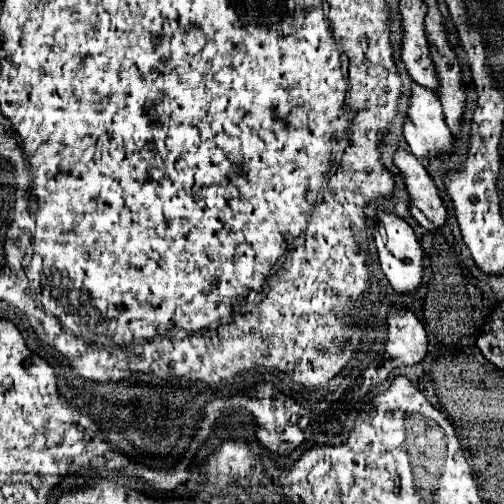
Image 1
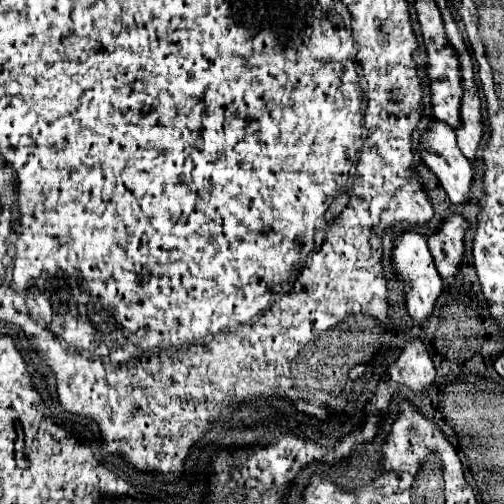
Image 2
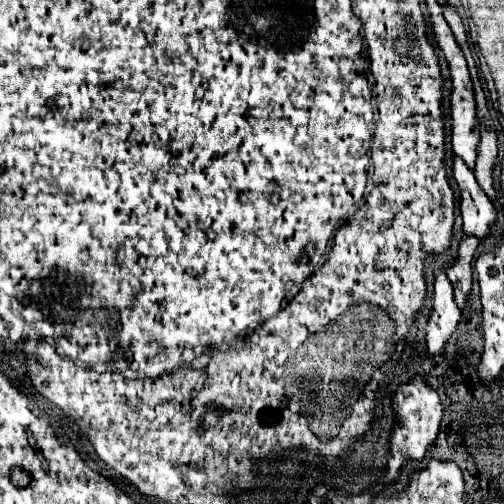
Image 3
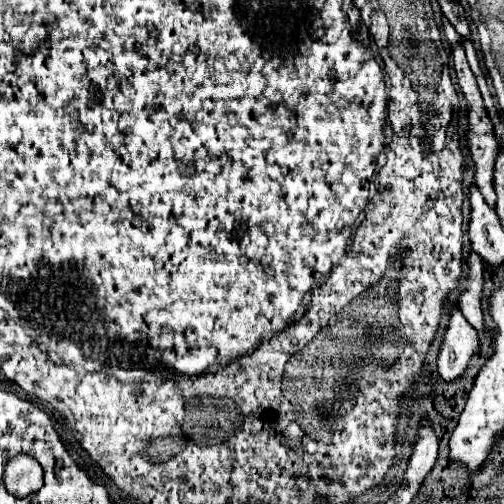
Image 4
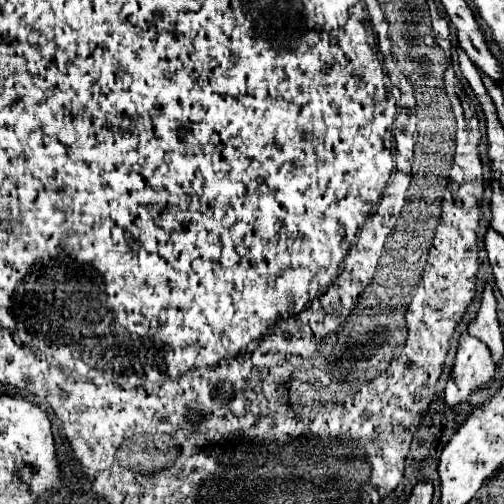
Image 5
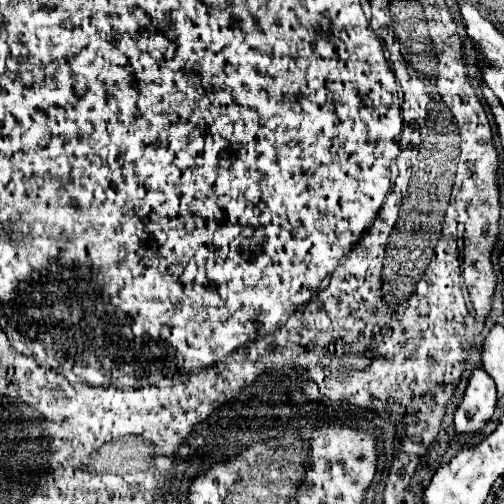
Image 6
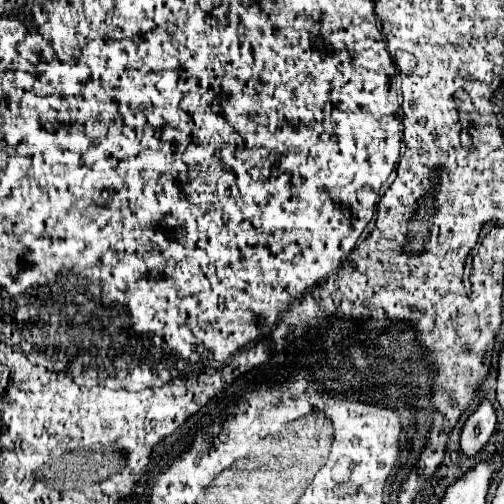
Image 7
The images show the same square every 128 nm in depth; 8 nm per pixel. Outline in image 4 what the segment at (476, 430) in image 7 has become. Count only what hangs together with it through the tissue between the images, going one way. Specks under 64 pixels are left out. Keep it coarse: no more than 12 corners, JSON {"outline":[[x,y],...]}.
{"outline":[[452,306],[438,348],[444,380],[462,376],[476,350],[478,332]]}

